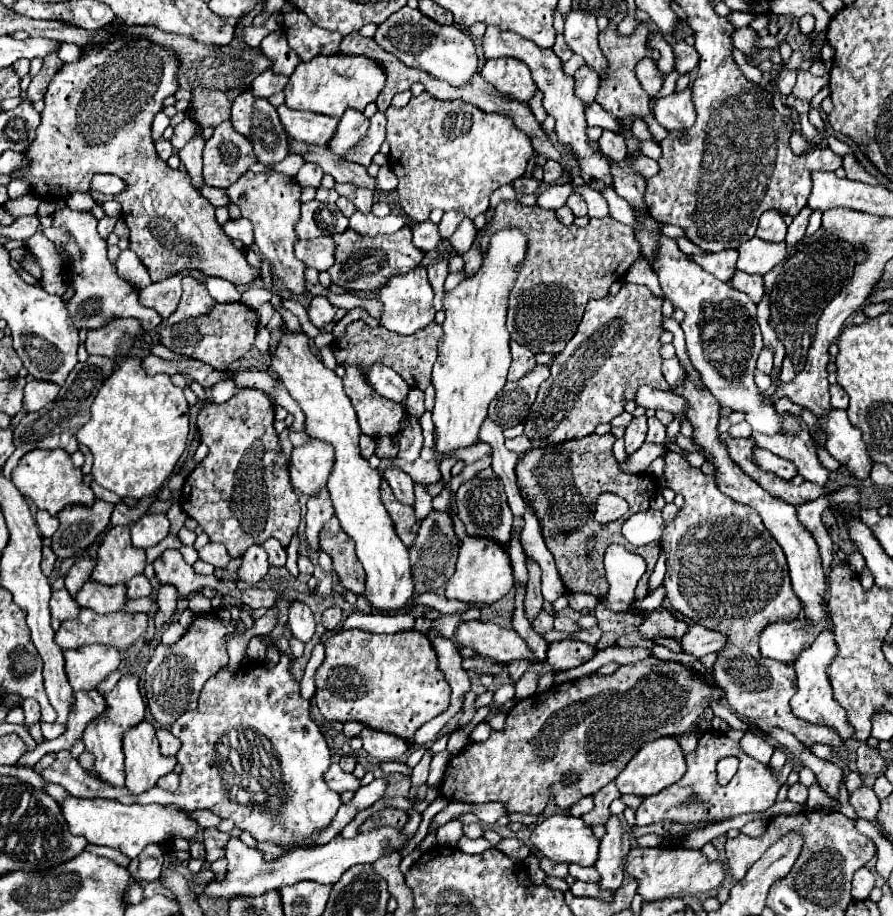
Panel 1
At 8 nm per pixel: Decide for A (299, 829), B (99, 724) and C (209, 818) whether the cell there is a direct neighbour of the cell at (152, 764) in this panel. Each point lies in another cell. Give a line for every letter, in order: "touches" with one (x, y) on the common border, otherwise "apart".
A: touches (139, 794)
B: touches (123, 752)
C: apart

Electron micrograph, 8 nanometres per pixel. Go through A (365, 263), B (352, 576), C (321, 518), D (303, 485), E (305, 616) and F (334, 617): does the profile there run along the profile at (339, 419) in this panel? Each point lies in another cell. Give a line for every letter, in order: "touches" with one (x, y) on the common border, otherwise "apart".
A: apart
B: touches (355, 551)
C: touches (331, 500)
D: touches (334, 455)
E: apart
F: apart

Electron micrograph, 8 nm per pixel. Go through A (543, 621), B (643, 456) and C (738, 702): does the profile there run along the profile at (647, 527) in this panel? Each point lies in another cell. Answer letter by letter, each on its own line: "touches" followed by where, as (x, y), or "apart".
A: apart
B: apart
C: touches (662, 533)

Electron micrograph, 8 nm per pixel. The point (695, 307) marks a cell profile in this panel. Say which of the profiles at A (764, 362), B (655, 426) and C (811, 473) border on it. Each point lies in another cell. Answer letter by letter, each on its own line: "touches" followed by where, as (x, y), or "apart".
A: touches (758, 357)
B: apart
C: touches (779, 432)

